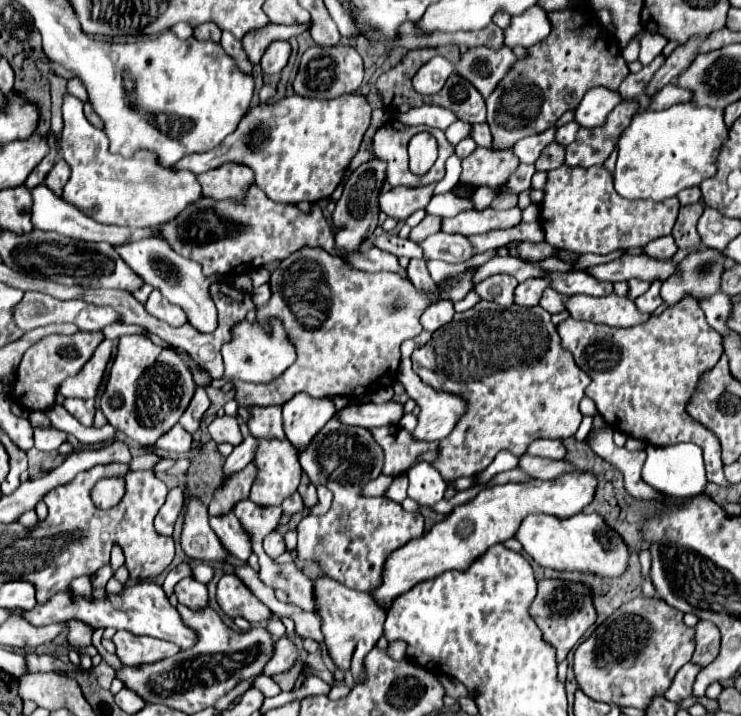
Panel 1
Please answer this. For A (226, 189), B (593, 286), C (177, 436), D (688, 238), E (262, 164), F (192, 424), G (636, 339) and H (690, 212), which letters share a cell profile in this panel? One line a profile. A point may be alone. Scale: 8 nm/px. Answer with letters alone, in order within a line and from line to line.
A
B
C
D H
E
F
G

